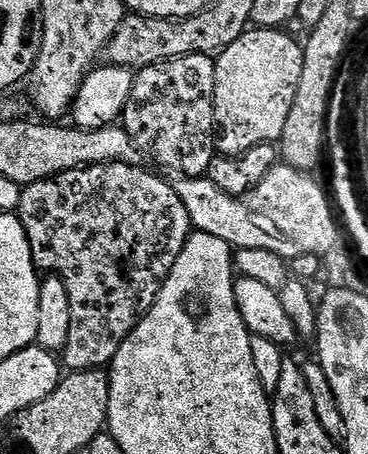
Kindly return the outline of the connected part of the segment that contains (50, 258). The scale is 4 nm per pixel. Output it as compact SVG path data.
M122 162L88 164L85 168L66 170L57 176L23 185L18 215L22 226L28 231L28 241L32 247L36 267L41 273L60 276L62 282L66 284L66 294L70 296L70 310L72 311L70 335L66 338L66 346L62 353L62 364L68 372L81 372L82 370L94 370L95 368L104 370L111 365L114 354L118 354L124 339L135 330L136 321L150 310L150 306L154 306L154 302L158 298L158 294L162 290L174 262L178 262L189 236L194 231L190 214L186 210L186 206L182 206L182 198L178 198L175 187L171 183L167 184L162 177L155 176L155 174L160 174L155 171L152 172L147 172L144 166L123 164Z

